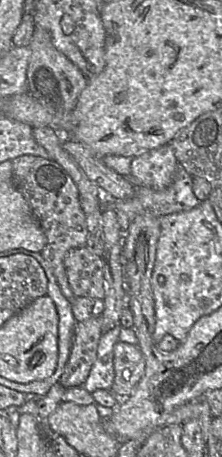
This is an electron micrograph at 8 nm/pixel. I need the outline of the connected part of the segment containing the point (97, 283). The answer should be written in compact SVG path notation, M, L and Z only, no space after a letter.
M88 245L67 253L64 266L75 297L104 299L104 265L105 260Z

